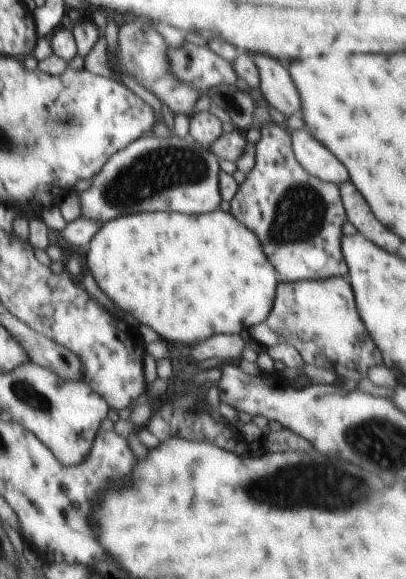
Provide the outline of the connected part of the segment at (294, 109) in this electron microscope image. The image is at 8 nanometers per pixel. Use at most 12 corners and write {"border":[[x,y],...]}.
{"border":[[246,51],[259,70],[267,105],[285,117],[299,113],[300,97],[280,61]]}

